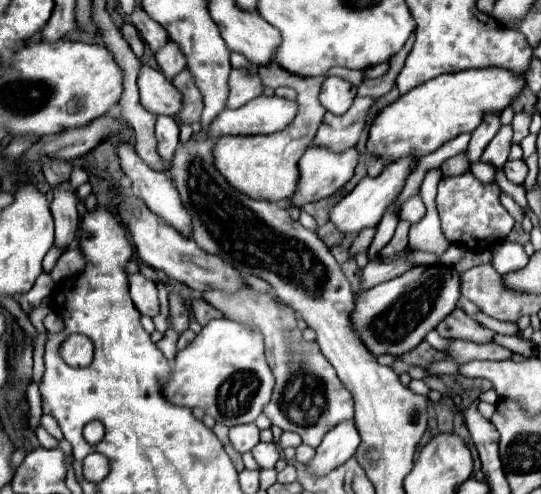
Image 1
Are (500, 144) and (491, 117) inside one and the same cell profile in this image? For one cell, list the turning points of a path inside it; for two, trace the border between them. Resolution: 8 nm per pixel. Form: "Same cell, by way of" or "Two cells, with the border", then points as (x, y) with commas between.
Two cells, with the border (480, 161), (486, 146), (488, 146), (490, 140), (496, 136), (498, 130), (503, 125)

